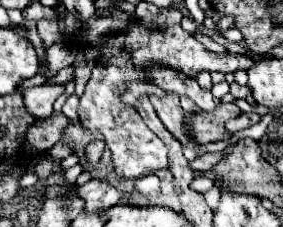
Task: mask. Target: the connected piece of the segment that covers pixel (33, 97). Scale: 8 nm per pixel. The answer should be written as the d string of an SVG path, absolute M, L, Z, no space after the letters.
M57 83L57 85L35 85L35 87L23 87L23 99L25 105L29 109L29 113L33 113L37 119L49 117L53 113L53 103L55 99L65 93L65 85Z

